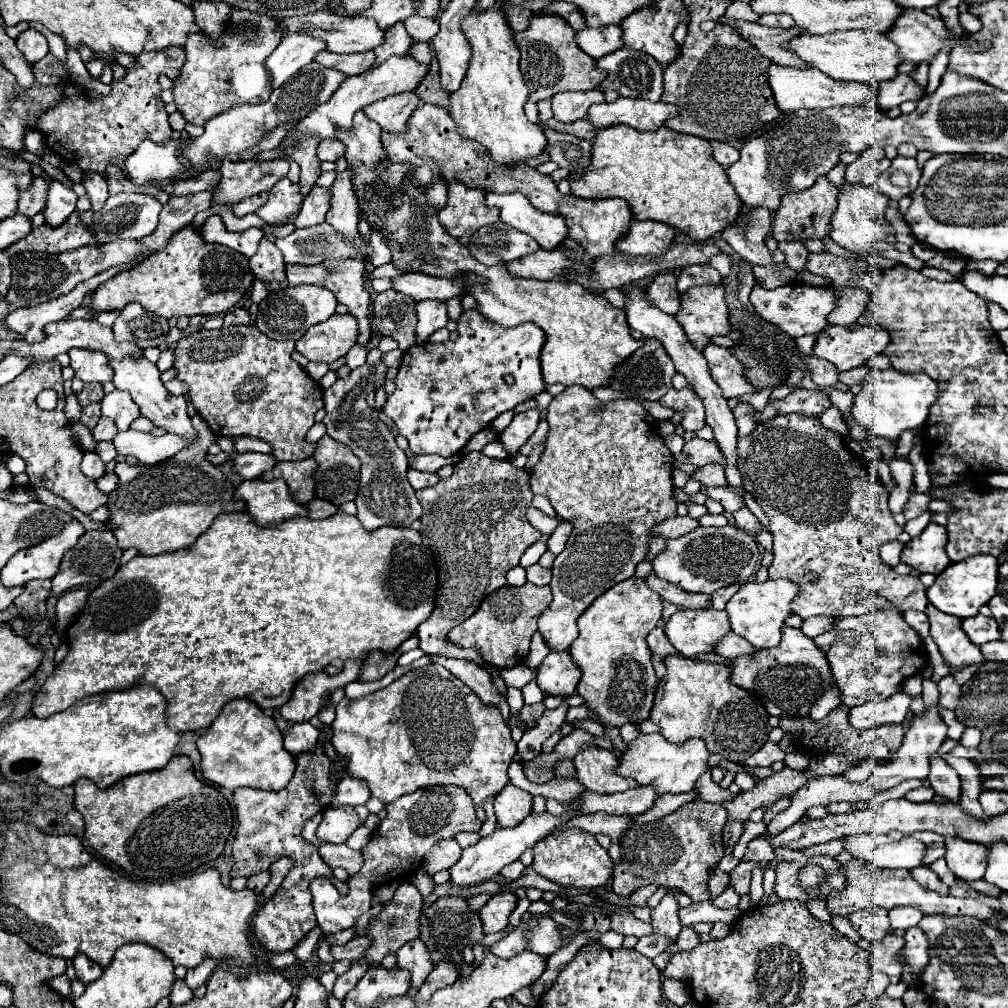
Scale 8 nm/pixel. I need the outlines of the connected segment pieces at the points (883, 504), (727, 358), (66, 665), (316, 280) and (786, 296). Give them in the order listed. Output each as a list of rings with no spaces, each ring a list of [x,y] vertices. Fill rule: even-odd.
[[[786,414],[786,416],[778,416],[766,424],[758,424],[748,436],[744,438],[738,438],[738,470],[742,472],[742,488],[746,492],[750,492],[754,496],[754,500],[762,506],[766,518],[770,520],[768,524],[768,530],[772,532],[774,536],[774,546],[772,546],[772,564],[768,568],[770,572],[770,578],[788,578],[792,582],[796,582],[800,586],[800,592],[798,596],[792,600],[792,612],[798,614],[800,618],[810,618],[810,616],[834,616],[834,618],[844,618],[844,616],[862,616],[862,614],[868,614],[872,610],[878,610],[878,608],[890,608],[890,606],[896,606],[896,608],[916,608],[916,610],[922,610],[928,614],[928,620],[930,620],[930,636],[932,640],[938,644],[940,648],[940,654],[942,658],[948,662],[948,664],[954,664],[956,668],[960,666],[966,666],[966,664],[982,664],[984,662],[984,656],[980,654],[980,648],[976,644],[972,644],[966,636],[966,632],[962,630],[962,620],[958,620],[956,616],[950,616],[950,614],[944,614],[944,612],[938,612],[926,598],[926,588],[922,586],[922,582],[918,578],[912,578],[912,576],[900,576],[896,574],[892,568],[886,568],[886,564],[882,564],[880,556],[878,556],[878,548],[890,540],[894,540],[902,528],[894,522],[892,518],[892,512],[888,510],[888,490],[880,484],[880,478],[876,474],[876,470],[868,464],[862,464],[864,458],[854,458],[856,454],[850,452],[850,448],[846,448],[846,444],[842,442],[842,436],[838,432],[832,432],[828,428],[822,426],[822,422],[818,418],[806,418],[806,416],[798,416],[798,414]],[[806,572],[816,572],[820,578],[818,582],[802,582],[804,580],[804,574]]]
[[[710,344],[704,350],[704,358],[708,360],[710,374],[714,376],[714,382],[722,388],[724,396],[730,398],[740,398],[744,394],[754,394],[758,392],[744,376],[744,366],[736,360],[736,356],[728,348],[720,348]]]
[[[232,512],[232,514],[220,514],[212,526],[194,542],[194,546],[168,552],[160,556],[136,556],[128,564],[120,566],[118,572],[104,580],[98,588],[90,592],[90,600],[82,614],[76,618],[76,622],[68,628],[66,640],[68,640],[68,654],[66,658],[54,668],[54,672],[46,678],[44,686],[38,690],[38,694],[32,700],[32,714],[36,718],[48,718],[56,712],[62,712],[70,708],[74,702],[100,694],[110,690],[128,690],[136,684],[148,684],[158,688],[158,692],[166,698],[166,724],[174,732],[190,732],[190,730],[204,730],[208,728],[222,706],[234,698],[248,698],[250,702],[258,704],[262,710],[268,708],[280,708],[286,704],[292,696],[292,688],[296,680],[310,672],[318,672],[324,666],[328,666],[334,658],[348,660],[366,656],[370,650],[378,648],[384,652],[396,650],[406,638],[410,638],[418,624],[424,622],[430,612],[434,610],[434,596],[438,586],[438,574],[434,566],[434,558],[426,548],[422,546],[422,538],[412,528],[378,528],[378,530],[364,530],[360,520],[356,516],[348,516],[344,512],[338,512],[326,520],[310,520],[307,517],[290,518],[288,522],[282,522],[278,526],[258,526],[246,512]]]
[[[330,260],[318,266],[288,266],[286,270],[288,282],[290,286],[296,284],[316,284],[322,286],[326,290],[330,290],[336,300],[340,304],[346,304],[350,308],[350,314],[356,316],[358,326],[360,326],[360,336],[358,336],[358,344],[366,346],[370,336],[372,336],[372,328],[370,328],[370,320],[368,320],[368,306],[370,306],[370,290],[368,290],[368,282],[366,282],[366,264],[362,260]]]
[[[760,284],[752,288],[750,302],[754,304],[754,310],[766,320],[776,324],[782,332],[786,332],[790,338],[798,338],[804,334],[818,334],[822,332],[826,324],[826,316],[830,310],[836,308],[836,296],[831,286],[806,286],[806,284],[786,284],[774,290],[764,290]]]

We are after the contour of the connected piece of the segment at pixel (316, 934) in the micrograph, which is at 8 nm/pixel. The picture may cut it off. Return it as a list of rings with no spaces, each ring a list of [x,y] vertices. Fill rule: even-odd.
[[[315,926],[298,944],[293,948],[292,952],[297,959],[302,962],[308,961],[312,957],[320,938],[322,931],[319,926]]]

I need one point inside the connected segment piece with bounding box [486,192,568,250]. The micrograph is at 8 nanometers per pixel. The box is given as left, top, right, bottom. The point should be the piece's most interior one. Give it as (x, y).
(548, 230)

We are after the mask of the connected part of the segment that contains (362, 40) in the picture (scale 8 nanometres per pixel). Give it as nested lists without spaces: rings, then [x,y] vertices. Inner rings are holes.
[[[322,10],[320,12],[314,12],[314,14],[308,14],[308,16],[302,16],[302,18],[282,20],[282,30],[284,30],[284,34],[296,32],[296,30],[308,30],[312,36],[322,38],[326,42],[326,50],[336,52],[336,54],[350,54],[350,52],[374,50],[384,40],[384,30],[378,28],[378,24],[374,24],[374,20],[370,20],[366,16],[342,18],[342,16],[330,16],[328,12],[322,12]]]

